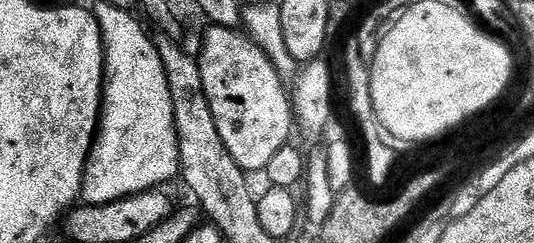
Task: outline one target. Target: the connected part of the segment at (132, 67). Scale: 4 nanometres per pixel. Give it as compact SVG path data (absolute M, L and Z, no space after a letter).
M106 31L102 33L104 42L104 101L100 112L100 125L96 142L88 154L88 164L84 170L84 190L82 199L85 204L109 203L137 195L143 191L163 188L172 178L177 178L180 170L179 141L175 127L175 111L172 108L170 85L167 83L166 69L159 59L153 36L146 37L146 47L126 47L110 49Z

